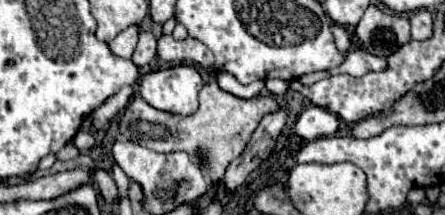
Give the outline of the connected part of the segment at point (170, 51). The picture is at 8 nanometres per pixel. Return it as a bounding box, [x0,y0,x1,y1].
[157,35,213,65]

